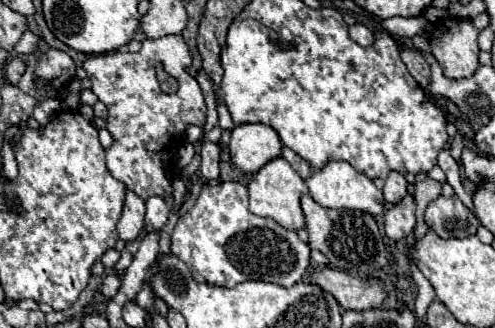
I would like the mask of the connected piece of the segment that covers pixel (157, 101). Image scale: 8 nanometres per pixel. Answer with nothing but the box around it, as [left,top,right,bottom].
[83,35,207,201]

